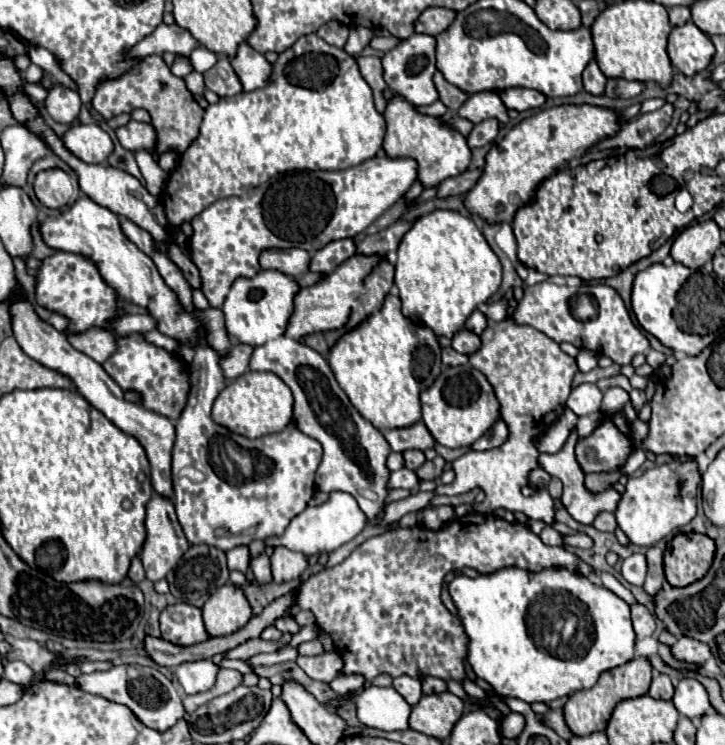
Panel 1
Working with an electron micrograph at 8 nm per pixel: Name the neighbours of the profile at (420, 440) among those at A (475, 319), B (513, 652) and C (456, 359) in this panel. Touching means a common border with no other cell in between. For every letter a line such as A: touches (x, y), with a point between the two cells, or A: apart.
A: apart
B: apart
C: apart

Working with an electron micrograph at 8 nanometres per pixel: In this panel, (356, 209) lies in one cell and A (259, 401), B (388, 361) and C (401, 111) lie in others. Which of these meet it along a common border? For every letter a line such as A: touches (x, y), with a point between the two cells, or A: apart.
A: apart
B: apart
C: touches (407, 157)

